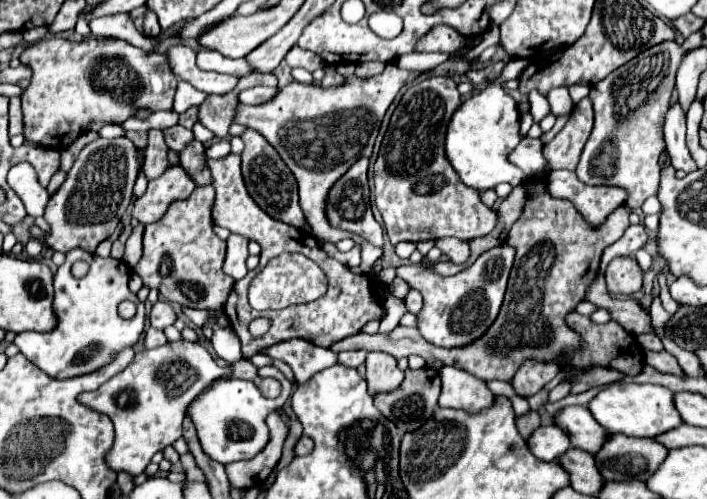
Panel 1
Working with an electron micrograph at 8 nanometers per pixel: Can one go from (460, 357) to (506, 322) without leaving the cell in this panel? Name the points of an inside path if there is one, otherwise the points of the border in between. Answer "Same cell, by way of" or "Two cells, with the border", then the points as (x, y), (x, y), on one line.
Same cell, by way of (491, 350)

